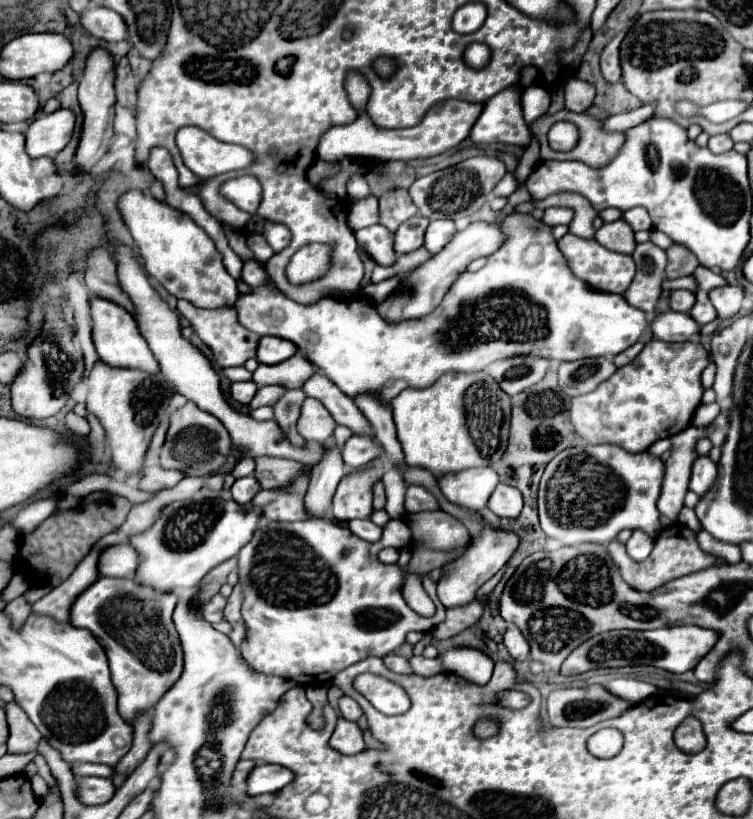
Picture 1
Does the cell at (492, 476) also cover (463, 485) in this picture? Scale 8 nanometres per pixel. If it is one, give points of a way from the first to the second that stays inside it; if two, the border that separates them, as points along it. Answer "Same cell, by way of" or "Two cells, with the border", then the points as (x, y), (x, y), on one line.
Same cell, by way of (476, 482)

